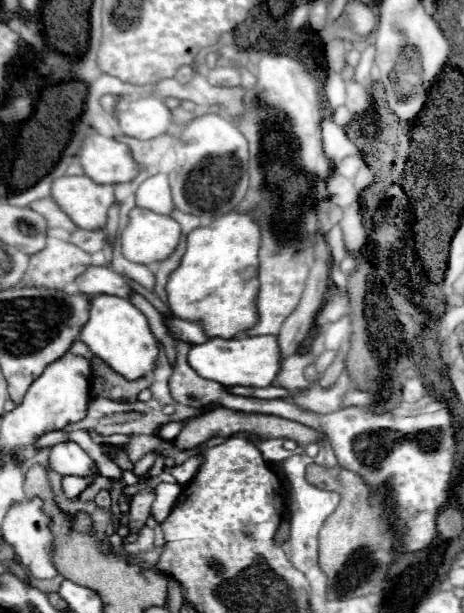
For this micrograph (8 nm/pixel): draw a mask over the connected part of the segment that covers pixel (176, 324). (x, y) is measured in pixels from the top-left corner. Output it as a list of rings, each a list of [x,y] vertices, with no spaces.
[[[162,315],[164,325],[168,327],[168,331],[172,333],[172,337],[176,341],[186,341],[186,343],[204,343],[210,337],[204,333],[204,327],[200,321],[186,321],[174,315]]]

